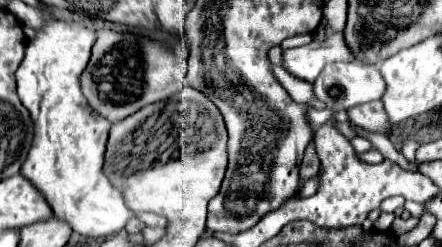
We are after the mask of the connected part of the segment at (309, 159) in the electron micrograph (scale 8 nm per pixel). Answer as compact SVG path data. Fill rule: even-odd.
M310 144L306 148L306 154L304 154L304 160L302 160L302 166L300 166L300 182L306 182L312 176L316 176L318 174L318 168L320 168L320 160L316 158L314 144Z

